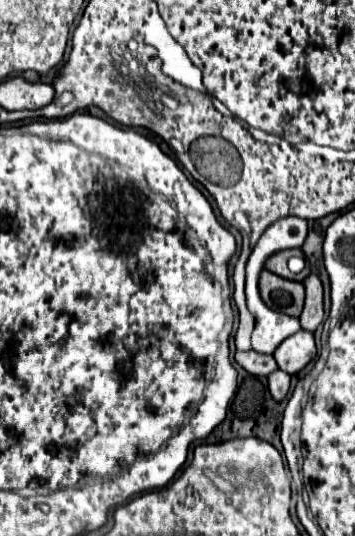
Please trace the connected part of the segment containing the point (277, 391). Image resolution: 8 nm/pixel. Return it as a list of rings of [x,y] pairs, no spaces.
[[[275,370],[271,376],[269,376],[269,392],[271,396],[275,398],[275,402],[281,402],[287,392],[289,392],[289,374],[281,372],[281,370]]]

